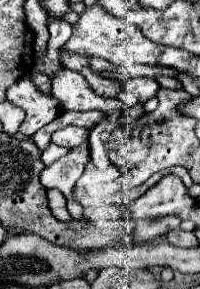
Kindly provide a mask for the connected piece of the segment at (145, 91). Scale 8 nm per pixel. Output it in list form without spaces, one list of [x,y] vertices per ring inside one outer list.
[[[132,78],[132,80],[124,82],[124,90],[132,92],[140,100],[140,104],[144,104],[148,98],[154,98],[158,88],[160,86],[154,78]]]

